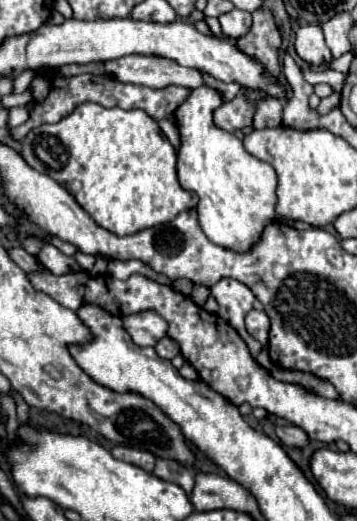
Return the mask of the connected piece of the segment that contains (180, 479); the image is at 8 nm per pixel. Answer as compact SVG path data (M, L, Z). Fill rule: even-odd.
M158 457L156 467L154 467L154 475L160 479L166 479L166 481L174 481L186 493L190 493L194 487L194 475L186 467L182 467L180 463L176 463L172 459L160 459Z

